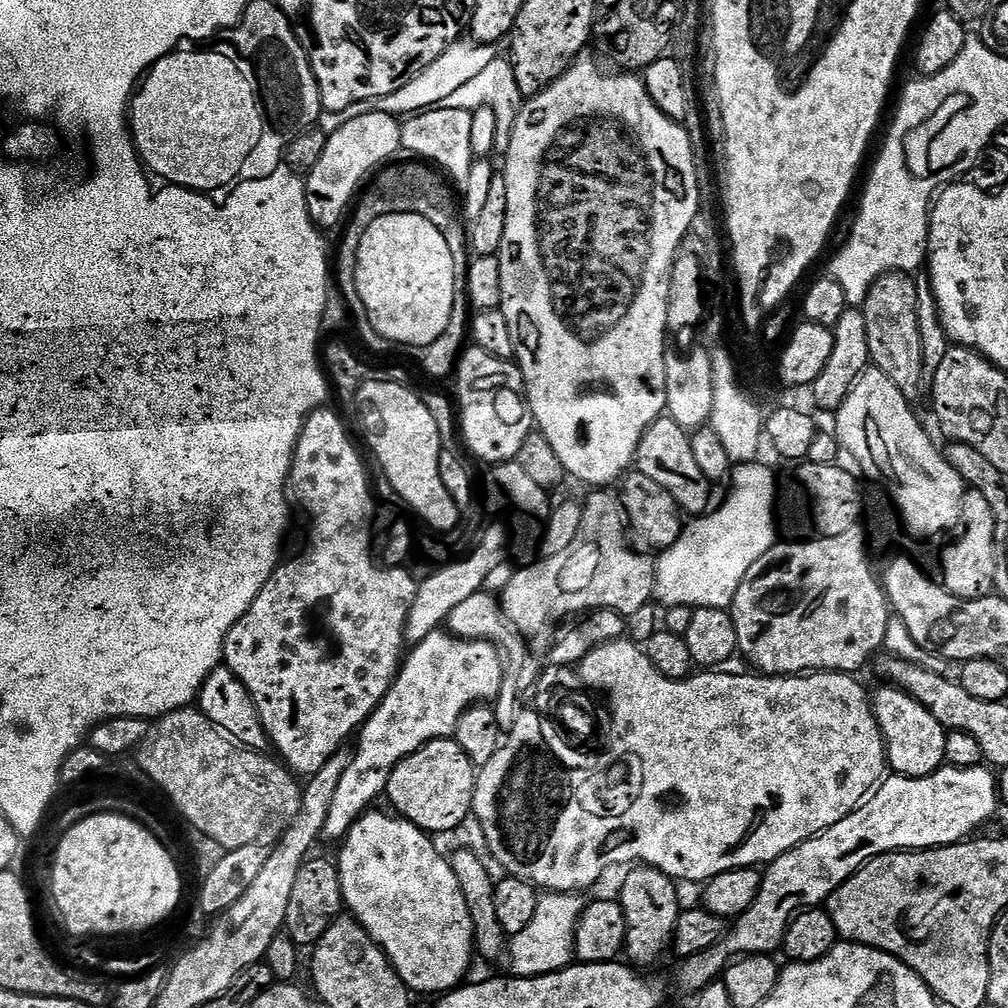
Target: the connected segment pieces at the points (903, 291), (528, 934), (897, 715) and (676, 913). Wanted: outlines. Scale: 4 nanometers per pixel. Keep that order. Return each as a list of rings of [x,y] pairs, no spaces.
[[[907,273],[882,275],[873,282],[860,308],[866,318],[866,342],[870,342],[871,367],[890,378],[903,396],[915,397],[924,376],[916,280]]]
[[[550,892],[537,899],[534,918],[530,918],[530,926],[526,926],[526,930],[522,930],[510,940],[511,971],[515,975],[545,976],[567,968],[573,963],[572,943],[576,933],[576,923],[579,922],[582,911],[580,899],[579,895],[571,892]]]
[[[880,686],[870,696],[872,713],[880,727],[881,738],[884,740],[886,764],[895,775],[922,778],[929,776],[945,767],[944,754],[948,732],[934,718],[934,714],[926,711],[914,698],[891,686]]]
[[[632,866],[627,869],[624,881],[620,884],[620,896],[618,902],[626,914],[626,926],[628,938],[626,941],[626,956],[633,965],[652,964],[660,956],[668,936],[673,935],[676,922],[680,918],[682,903],[676,893],[677,881],[672,880],[666,874],[662,874],[656,868],[647,866]]]

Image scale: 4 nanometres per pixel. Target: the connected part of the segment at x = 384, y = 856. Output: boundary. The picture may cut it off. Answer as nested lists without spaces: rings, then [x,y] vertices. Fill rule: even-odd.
[[[369,810],[353,823],[343,837],[344,845],[340,848],[340,860],[338,867],[340,870],[340,889],[344,895],[343,907],[350,911],[351,919],[360,923],[361,929],[368,933],[368,936],[375,944],[379,944],[385,956],[388,957],[392,968],[400,976],[400,981],[408,987],[413,993],[416,992],[436,992],[443,993],[445,990],[451,990],[461,987],[464,975],[468,972],[468,967],[474,960],[474,941],[472,939],[472,923],[470,922],[470,910],[466,910],[466,898],[462,898],[462,886],[458,886],[458,878],[454,878],[454,870],[447,859],[440,857],[438,849],[432,845],[433,837],[421,828],[415,828],[410,821],[405,820],[395,814],[387,816],[384,812]]]

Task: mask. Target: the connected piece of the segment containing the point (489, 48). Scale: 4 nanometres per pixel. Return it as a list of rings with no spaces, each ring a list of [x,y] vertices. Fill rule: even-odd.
[[[457,42],[449,44],[448,48],[430,66],[426,66],[421,72],[409,79],[407,84],[402,86],[402,90],[394,90],[394,94],[386,94],[383,98],[374,98],[366,102],[358,102],[352,108],[347,108],[342,114],[344,120],[353,120],[362,114],[371,112],[385,112],[397,118],[407,118],[415,113],[421,113],[427,109],[433,109],[443,105],[454,90],[459,90],[470,82],[470,78],[475,78],[481,70],[490,66],[490,62],[498,59],[498,52],[491,44],[477,44],[475,42]]]

